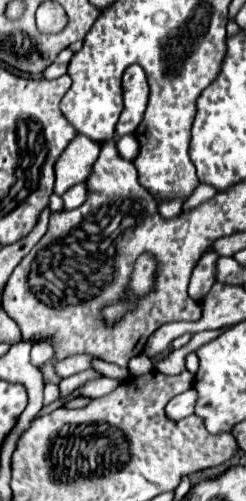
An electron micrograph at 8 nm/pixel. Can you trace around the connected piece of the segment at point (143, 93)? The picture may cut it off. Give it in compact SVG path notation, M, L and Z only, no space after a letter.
M130 66L124 72L122 84L124 84L124 109L116 124L116 132L114 132L116 136L134 132L134 128L142 120L142 114L148 102L148 82L140 66Z

